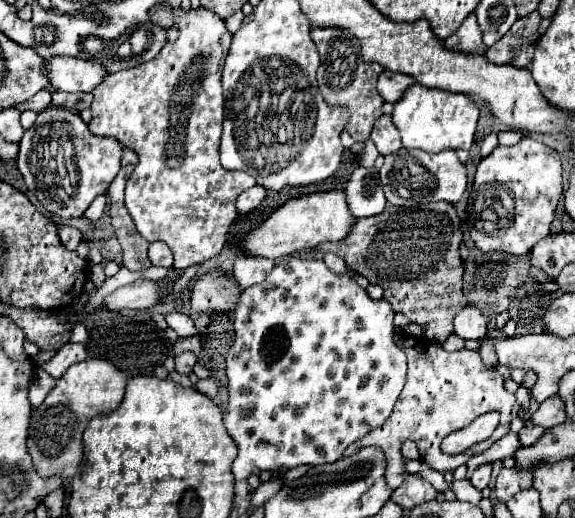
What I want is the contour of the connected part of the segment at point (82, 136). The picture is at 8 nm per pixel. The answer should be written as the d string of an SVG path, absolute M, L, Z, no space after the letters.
M49 109L37 115L31 129L25 131L19 143L17 167L27 189L51 215L63 219L81 217L97 195L107 193L111 181L121 169L121 149L117 139L91 135L83 119L69 111Z

